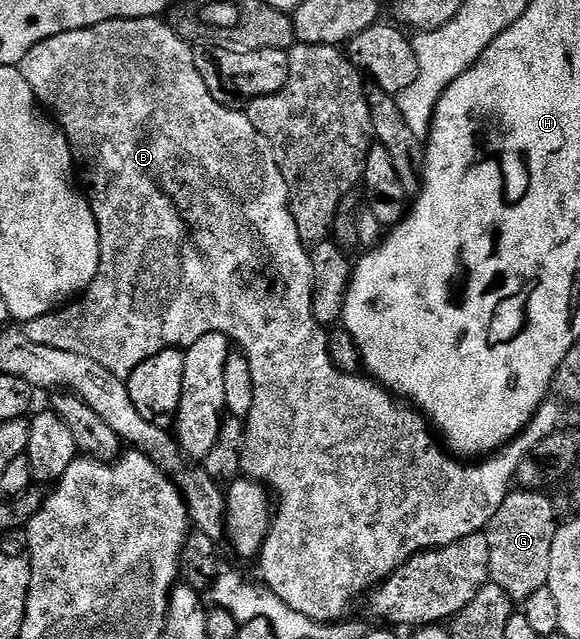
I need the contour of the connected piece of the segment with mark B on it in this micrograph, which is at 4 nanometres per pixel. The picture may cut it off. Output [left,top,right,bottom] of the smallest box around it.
[17,17,564,623]

